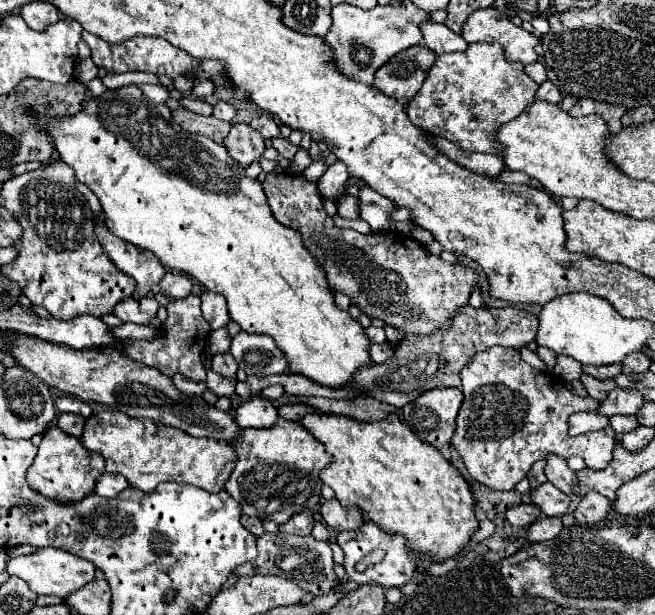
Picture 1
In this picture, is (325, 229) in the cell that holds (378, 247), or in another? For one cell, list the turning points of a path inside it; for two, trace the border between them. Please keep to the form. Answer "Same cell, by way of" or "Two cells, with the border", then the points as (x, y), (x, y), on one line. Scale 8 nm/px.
Same cell, by way of (367, 257)

